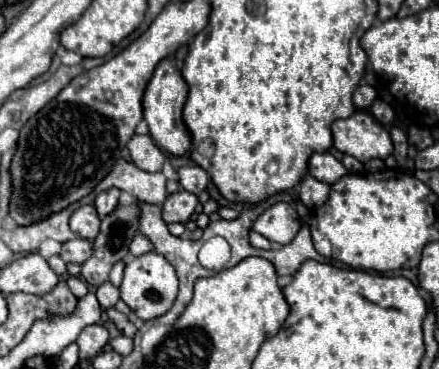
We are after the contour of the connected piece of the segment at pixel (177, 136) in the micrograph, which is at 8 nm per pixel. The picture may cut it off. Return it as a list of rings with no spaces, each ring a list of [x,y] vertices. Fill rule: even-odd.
[[[172,58],[162,60],[156,66],[154,76],[150,78],[150,82],[146,86],[146,92],[144,92],[144,98],[142,98],[142,110],[144,110],[144,120],[148,124],[152,140],[156,142],[156,146],[160,150],[164,150],[172,156],[182,156],[192,146],[190,132],[188,132],[188,128],[182,120],[182,108],[184,108],[186,96],[188,96],[188,84],[182,80],[182,74],[176,68],[174,60]]]

